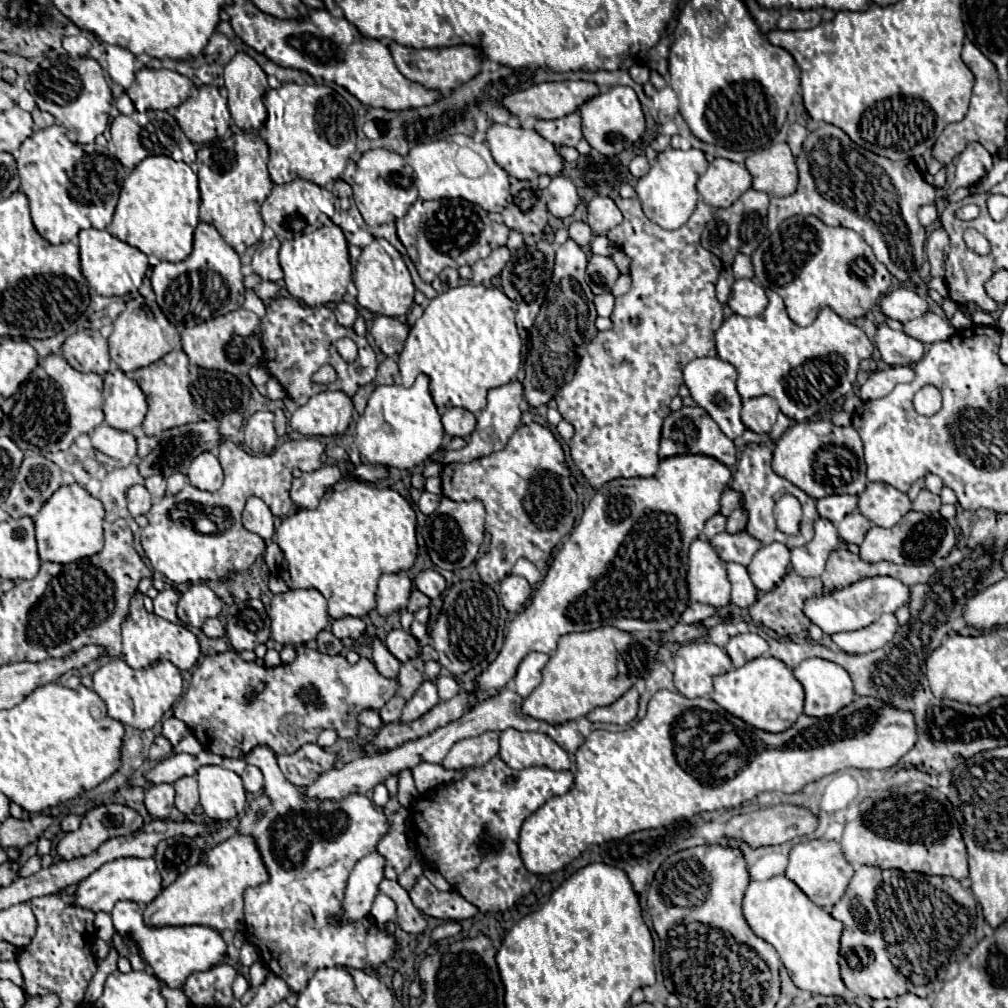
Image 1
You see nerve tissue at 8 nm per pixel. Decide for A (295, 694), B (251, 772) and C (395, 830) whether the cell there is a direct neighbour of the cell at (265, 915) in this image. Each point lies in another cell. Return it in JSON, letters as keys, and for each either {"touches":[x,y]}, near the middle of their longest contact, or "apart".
{"A":{"touches":[265,746]},"B":{"touches":[262,777]},"C":{"touches":[381,837]}}

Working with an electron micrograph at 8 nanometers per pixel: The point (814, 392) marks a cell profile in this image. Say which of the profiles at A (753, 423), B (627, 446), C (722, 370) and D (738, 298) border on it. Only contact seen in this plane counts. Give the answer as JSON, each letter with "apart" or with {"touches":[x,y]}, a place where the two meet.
{"A":{"touches":[769,396]},"B":{"touches":[714,336]},"C":{"touches":[737,374]},"D":{"touches":[758,314]}}

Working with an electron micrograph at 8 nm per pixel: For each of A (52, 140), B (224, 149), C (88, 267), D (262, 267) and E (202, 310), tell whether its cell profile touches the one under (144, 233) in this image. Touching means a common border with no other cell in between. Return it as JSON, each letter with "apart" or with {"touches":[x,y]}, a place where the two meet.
{"A":{"touches":[119,192]},"B":{"touches":[199,191]},"C":{"touches":[126,242]},"D":"apart","E":{"touches":[191,249]}}

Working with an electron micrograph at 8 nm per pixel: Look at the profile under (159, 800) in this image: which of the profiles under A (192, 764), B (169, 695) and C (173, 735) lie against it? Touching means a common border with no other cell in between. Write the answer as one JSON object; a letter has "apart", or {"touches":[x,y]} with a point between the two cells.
{"A":{"touches":[162,782]},"B":"apart","C":"apart"}

